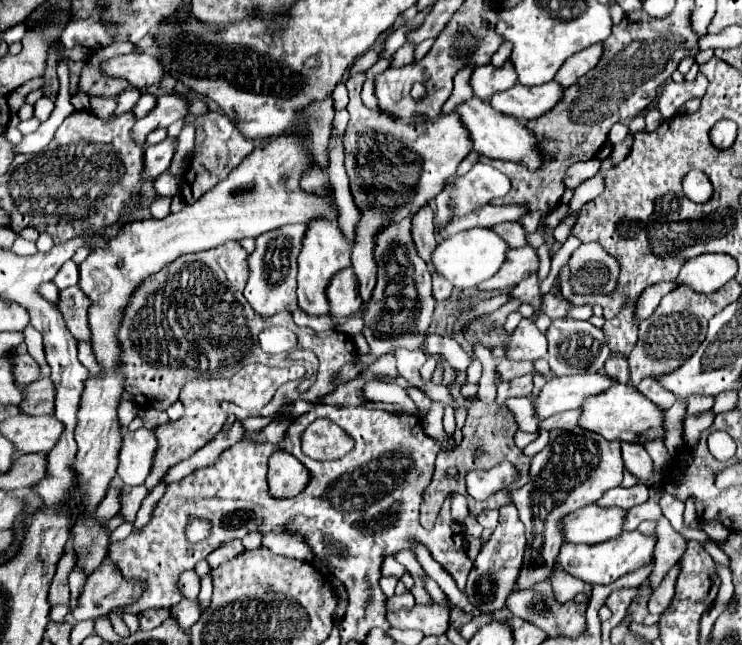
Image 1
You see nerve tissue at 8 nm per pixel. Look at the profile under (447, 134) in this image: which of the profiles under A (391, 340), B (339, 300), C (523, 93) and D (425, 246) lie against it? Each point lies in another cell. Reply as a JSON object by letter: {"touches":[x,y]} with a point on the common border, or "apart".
{"A":{"touches":[373,252]},"B":{"touches":[357,286]},"C":"apart","D":{"touches":[420,207]}}

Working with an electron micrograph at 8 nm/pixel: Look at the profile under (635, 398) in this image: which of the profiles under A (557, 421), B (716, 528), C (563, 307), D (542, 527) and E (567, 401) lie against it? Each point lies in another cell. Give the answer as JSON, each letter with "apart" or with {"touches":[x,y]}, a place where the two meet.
{"A":{"touches":[579,417]},"B":"apart","C":"apart","D":{"touches":[600,434]},"E":{"touches":[597,394]}}

